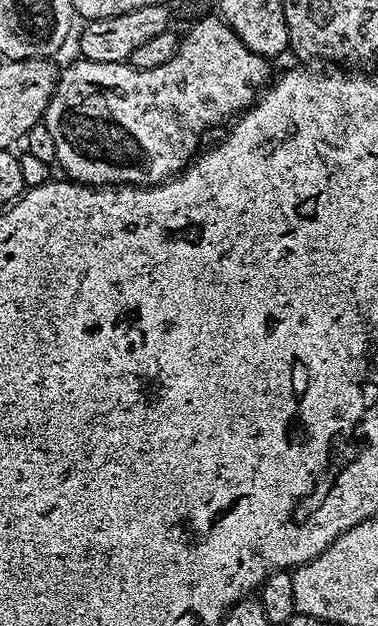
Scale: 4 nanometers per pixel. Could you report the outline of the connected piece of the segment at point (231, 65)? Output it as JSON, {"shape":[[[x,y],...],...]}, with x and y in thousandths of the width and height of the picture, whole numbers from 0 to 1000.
{"shape":[[[540,26],[524,35],[508,35],[492,43],[495,56],[474,61],[474,75],[458,89],[458,96],[437,96],[426,109],[394,109],[392,112],[365,112],[336,99],[302,99],[299,102],[267,102],[265,99],[233,99],[206,96],[190,105],[167,105],[156,133],[146,137],[140,153],[124,168],[119,193],[130,211],[140,216],[140,225],[151,235],[146,259],[169,272],[175,283],[193,291],[217,291],[222,297],[423,297],[431,291],[463,283],[479,272],[492,272],[500,260],[519,251],[529,238],[526,225],[537,220],[545,208],[558,208],[566,201],[608,196],[614,190],[643,181],[656,169],[677,161],[680,152],[720,129],[720,101],[696,93],[680,83],[659,83],[648,70],[606,45],[587,27]]]}

